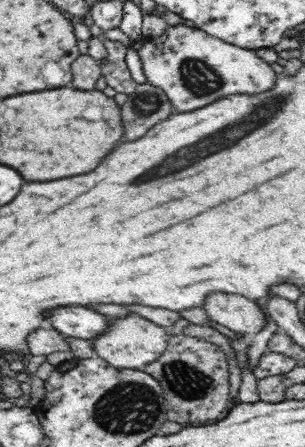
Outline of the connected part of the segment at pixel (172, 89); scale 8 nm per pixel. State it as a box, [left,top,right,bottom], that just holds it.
[138,26,277,113]

